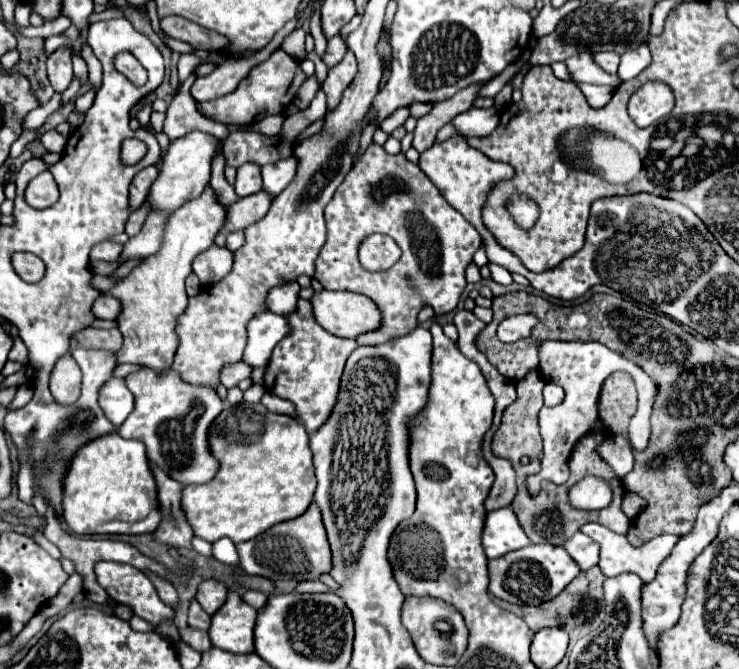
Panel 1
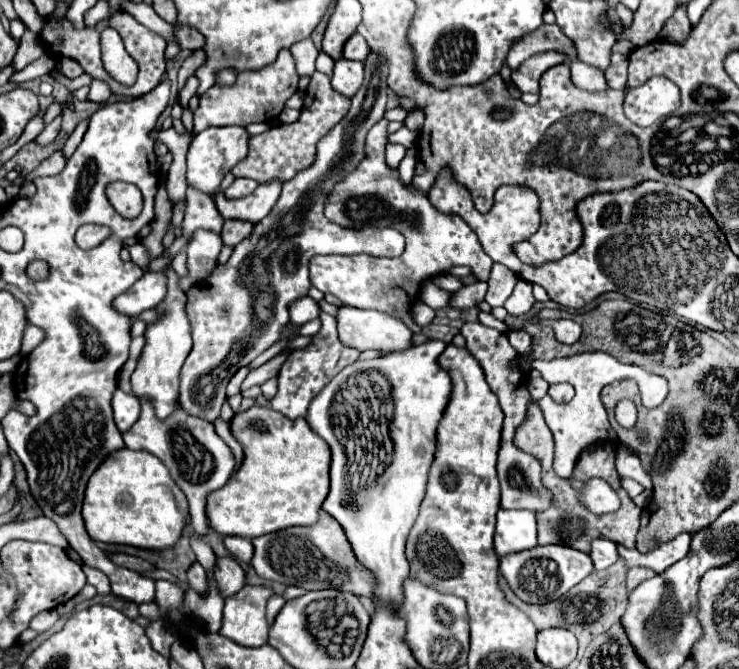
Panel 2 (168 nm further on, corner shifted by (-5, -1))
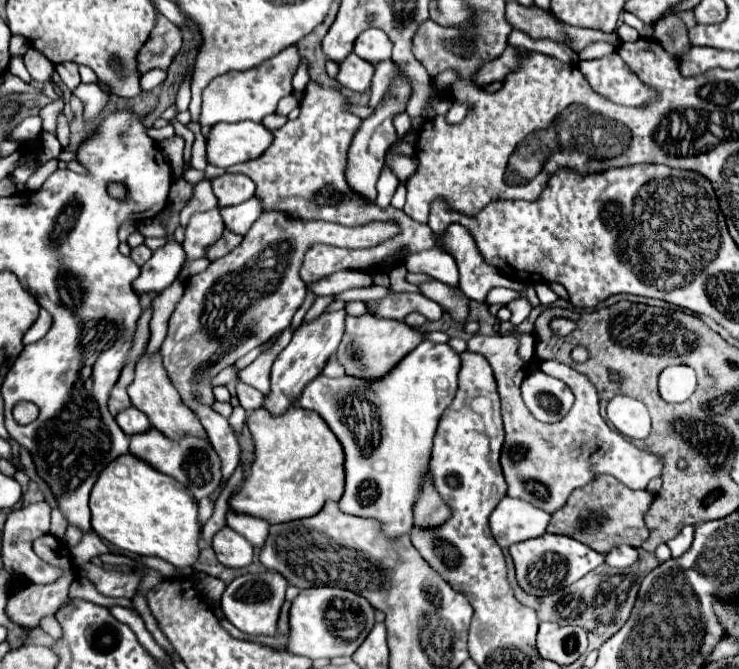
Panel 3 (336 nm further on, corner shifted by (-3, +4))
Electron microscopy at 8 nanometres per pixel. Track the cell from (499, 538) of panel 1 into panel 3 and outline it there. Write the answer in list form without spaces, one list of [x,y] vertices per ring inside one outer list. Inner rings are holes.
[[[506,496],[490,514],[492,536],[502,550],[516,542],[542,536],[546,532],[548,522],[550,514],[538,510],[536,506],[524,500],[510,496]]]

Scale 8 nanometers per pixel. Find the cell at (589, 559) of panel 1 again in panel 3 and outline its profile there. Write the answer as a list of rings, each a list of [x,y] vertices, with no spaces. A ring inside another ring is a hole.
[[[616,546],[604,558],[606,558],[608,566],[622,566],[624,568],[624,566],[634,564],[638,560],[638,554],[632,546]]]

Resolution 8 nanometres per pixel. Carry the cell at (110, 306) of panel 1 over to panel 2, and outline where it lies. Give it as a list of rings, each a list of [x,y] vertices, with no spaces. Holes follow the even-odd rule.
[[[146,271],[126,293],[118,295],[114,307],[130,317],[136,317],[142,311],[156,307],[166,297],[166,291],[166,271]]]

